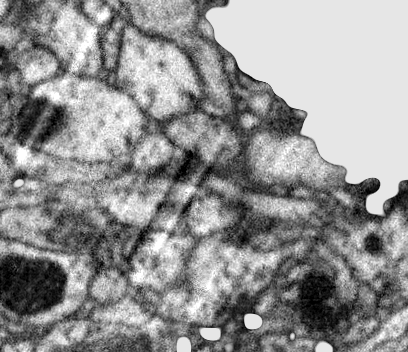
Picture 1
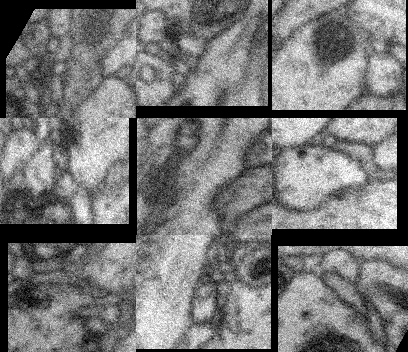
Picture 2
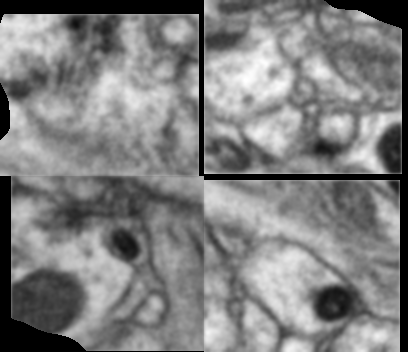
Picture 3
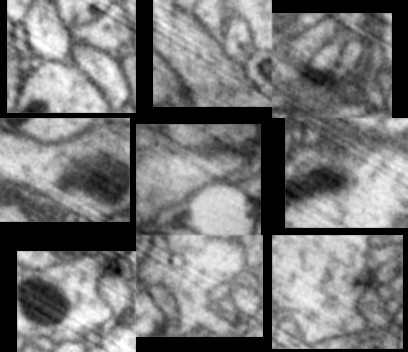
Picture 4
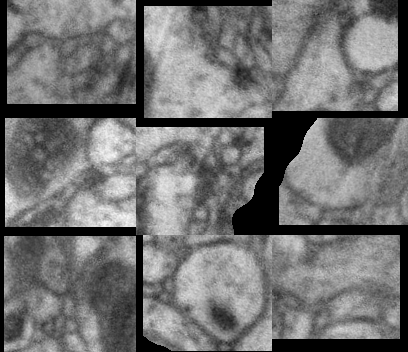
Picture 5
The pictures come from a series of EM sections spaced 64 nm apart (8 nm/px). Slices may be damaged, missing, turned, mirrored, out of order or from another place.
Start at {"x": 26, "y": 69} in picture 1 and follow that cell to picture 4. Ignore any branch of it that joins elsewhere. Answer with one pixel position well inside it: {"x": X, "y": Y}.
{"x": 51, "y": 40}

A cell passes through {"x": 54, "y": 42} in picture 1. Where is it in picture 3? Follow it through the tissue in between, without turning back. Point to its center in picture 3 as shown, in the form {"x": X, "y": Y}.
{"x": 259, "y": 333}

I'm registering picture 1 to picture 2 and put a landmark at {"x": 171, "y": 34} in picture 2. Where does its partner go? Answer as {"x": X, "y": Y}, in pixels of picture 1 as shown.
{"x": 102, "y": 259}

